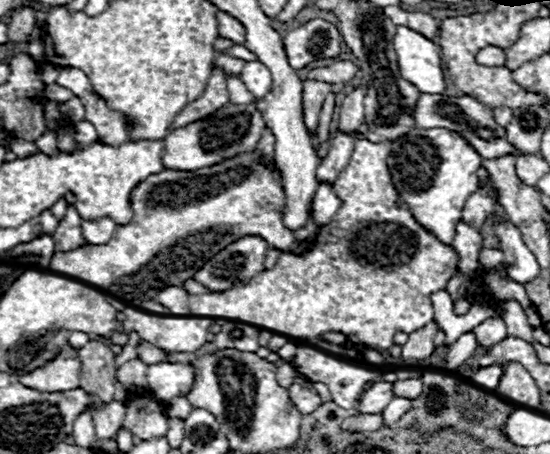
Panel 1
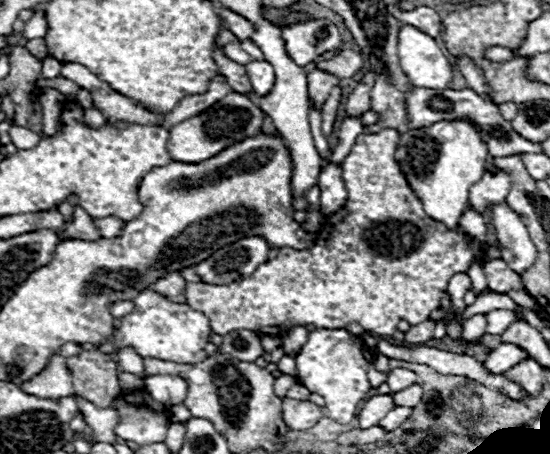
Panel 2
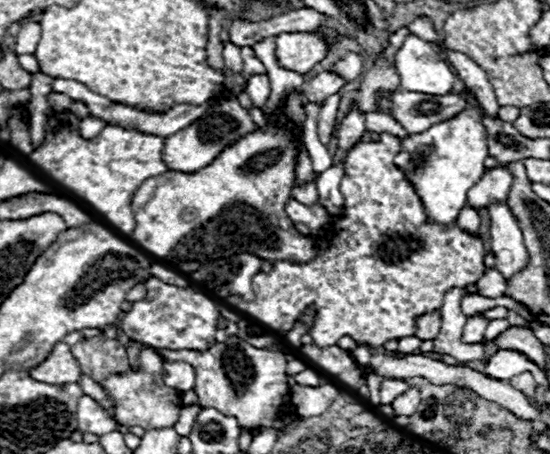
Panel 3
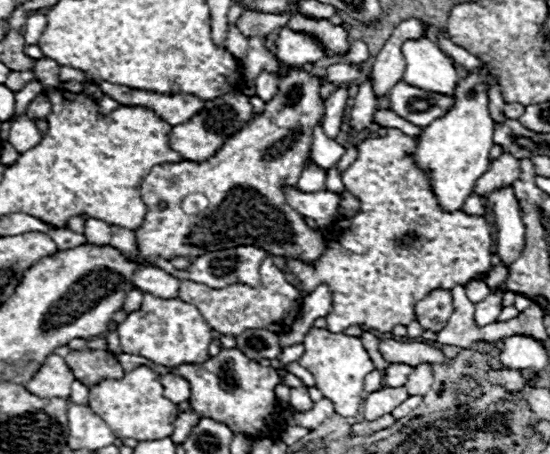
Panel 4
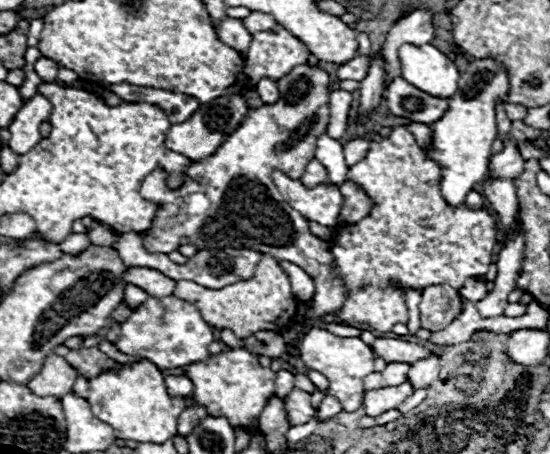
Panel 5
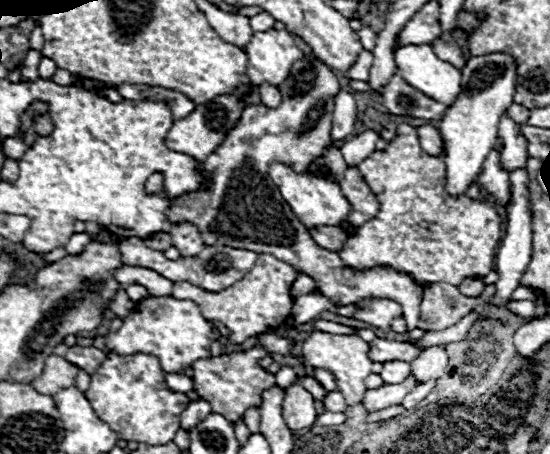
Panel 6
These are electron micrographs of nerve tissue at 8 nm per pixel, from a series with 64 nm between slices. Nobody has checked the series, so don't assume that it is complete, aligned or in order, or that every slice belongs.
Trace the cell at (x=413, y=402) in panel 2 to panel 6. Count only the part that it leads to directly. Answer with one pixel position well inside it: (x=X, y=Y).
(x=432, y=364)

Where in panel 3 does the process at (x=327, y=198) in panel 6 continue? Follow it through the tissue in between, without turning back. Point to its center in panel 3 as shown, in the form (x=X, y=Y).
(x=313, y=216)

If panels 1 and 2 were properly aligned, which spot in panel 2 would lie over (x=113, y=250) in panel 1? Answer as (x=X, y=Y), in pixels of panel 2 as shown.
(x=117, y=239)

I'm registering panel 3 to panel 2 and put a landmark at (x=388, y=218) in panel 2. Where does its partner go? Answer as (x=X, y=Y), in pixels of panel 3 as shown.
(x=383, y=226)

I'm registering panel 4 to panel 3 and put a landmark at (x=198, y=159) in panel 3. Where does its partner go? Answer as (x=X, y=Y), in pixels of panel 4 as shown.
(x=203, y=150)

